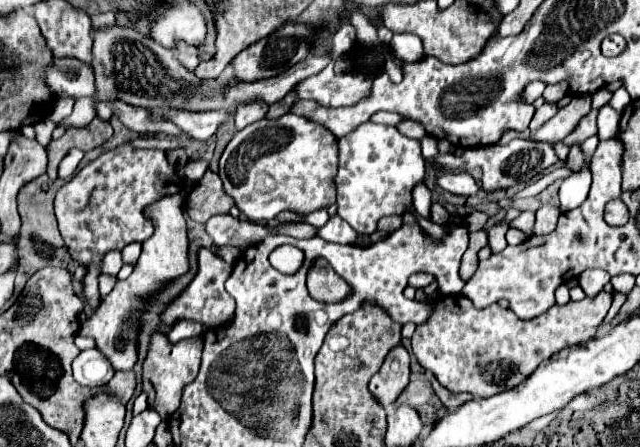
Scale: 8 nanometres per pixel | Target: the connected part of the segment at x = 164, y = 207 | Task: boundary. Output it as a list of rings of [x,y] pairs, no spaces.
[[[177,193],[177,195],[165,195],[165,199],[149,207],[149,219],[153,219],[155,233],[143,243],[143,251],[135,271],[125,281],[117,281],[115,289],[101,301],[97,313],[79,327],[79,335],[91,337],[97,349],[111,361],[115,371],[129,371],[137,361],[137,331],[139,331],[139,313],[143,307],[141,299],[153,293],[161,283],[175,279],[189,269],[187,231],[181,205],[183,205],[183,195]]]

